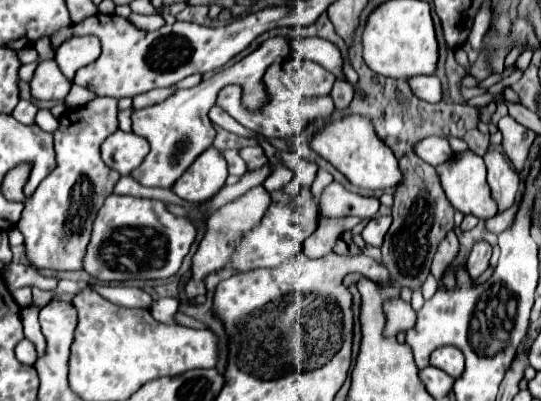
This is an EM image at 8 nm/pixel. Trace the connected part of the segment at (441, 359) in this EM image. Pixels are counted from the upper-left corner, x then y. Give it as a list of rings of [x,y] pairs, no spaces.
[[[440,347],[432,353],[430,365],[446,371],[452,377],[460,377],[464,373],[464,355],[456,347]]]

